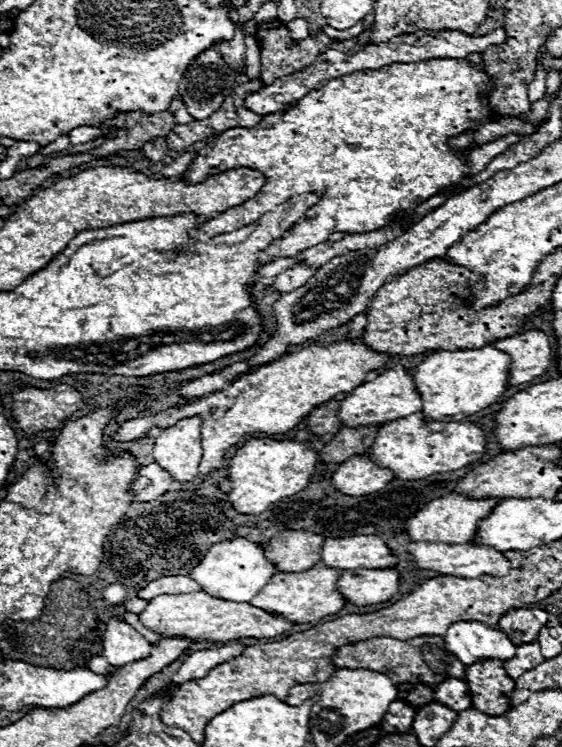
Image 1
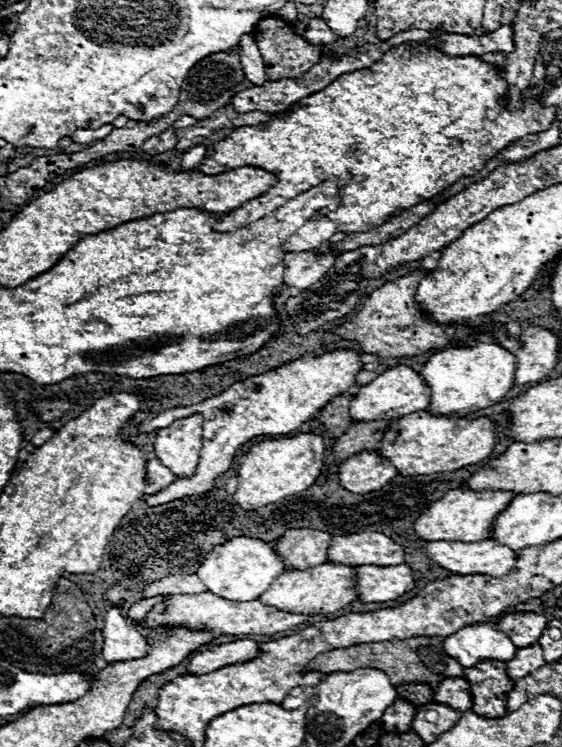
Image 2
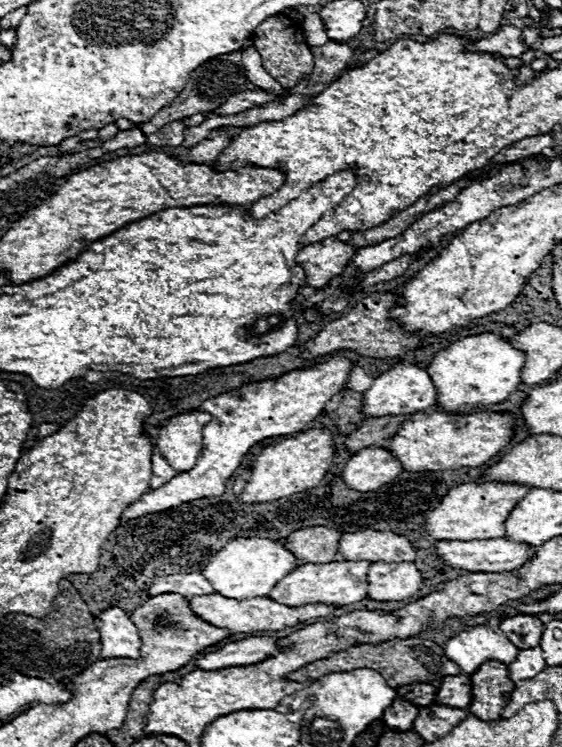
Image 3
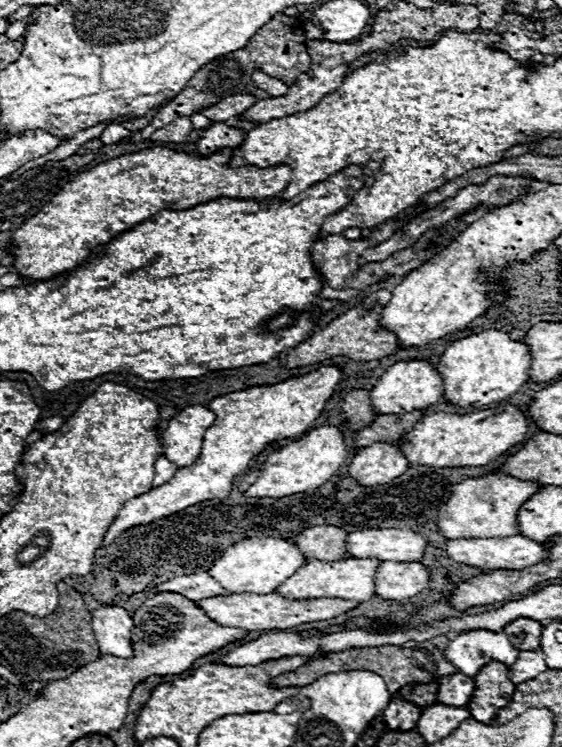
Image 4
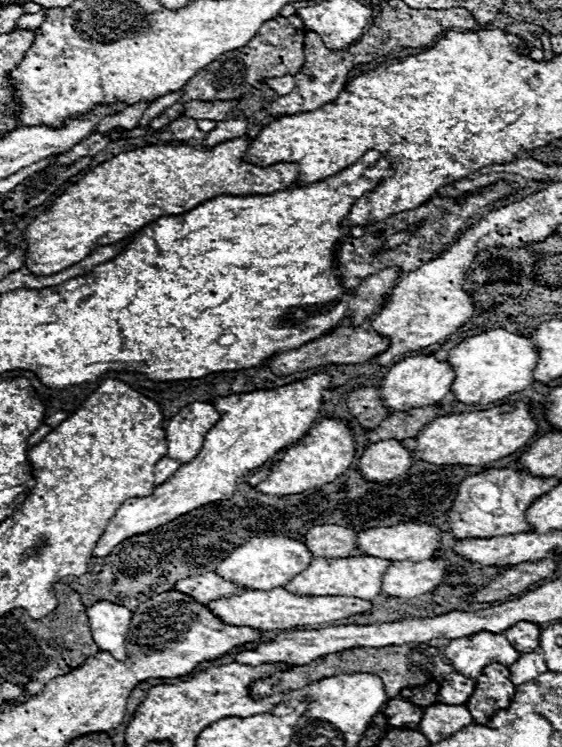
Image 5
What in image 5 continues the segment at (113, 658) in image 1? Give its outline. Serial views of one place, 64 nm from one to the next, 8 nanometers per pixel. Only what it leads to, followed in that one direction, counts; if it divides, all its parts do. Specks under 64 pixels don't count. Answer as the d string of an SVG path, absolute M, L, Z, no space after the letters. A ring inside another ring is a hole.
M98 602L86 610L90 620L92 638L98 648L110 652L116 660L126 660L126 632L132 612L112 602Z

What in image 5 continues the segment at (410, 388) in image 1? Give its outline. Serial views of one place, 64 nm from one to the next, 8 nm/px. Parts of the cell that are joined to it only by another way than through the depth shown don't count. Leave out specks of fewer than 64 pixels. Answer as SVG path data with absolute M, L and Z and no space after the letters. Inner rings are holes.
M412 356L390 366L390 370L386 372L380 384L380 398L384 408L388 410L408 412L412 408L432 406L440 402L450 392L452 380L454 380L454 372L446 362L438 362L434 356Z

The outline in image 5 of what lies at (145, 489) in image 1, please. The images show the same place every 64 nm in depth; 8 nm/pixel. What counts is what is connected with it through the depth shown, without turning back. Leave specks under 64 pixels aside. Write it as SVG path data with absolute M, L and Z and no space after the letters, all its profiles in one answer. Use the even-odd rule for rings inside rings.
M162 458L162 460L158 460L156 462L156 468L154 468L154 476L156 476L156 486L158 484L162 484L162 482L166 482L176 470L180 468L180 462L178 460L172 460L172 458Z

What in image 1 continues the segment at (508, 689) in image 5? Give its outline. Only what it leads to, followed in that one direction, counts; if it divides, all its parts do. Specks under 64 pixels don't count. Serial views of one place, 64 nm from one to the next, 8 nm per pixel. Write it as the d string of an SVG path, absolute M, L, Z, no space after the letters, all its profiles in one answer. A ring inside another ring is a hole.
M480 660L466 666L464 680L472 696L472 708L488 716L502 716L510 710L514 680L504 672L502 660Z

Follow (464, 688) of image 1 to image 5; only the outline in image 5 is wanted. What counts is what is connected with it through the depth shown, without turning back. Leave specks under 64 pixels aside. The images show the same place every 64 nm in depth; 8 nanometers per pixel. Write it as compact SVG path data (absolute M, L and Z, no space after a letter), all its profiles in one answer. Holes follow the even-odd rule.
M458 672L446 674L440 684L440 690L438 690L438 702L452 704L452 706L466 704L468 698L472 696L474 688L476 688L476 682L472 678L460 676Z

